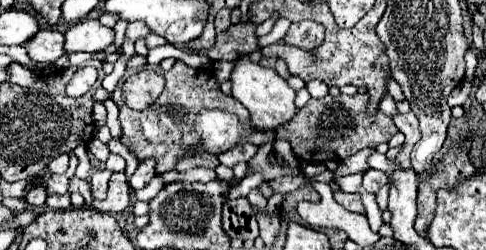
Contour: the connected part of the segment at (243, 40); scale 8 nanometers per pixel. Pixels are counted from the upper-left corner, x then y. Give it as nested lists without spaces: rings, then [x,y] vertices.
[[[238,23],[232,25],[228,31],[216,37],[216,43],[210,51],[204,51],[212,61],[230,61],[252,51],[260,49],[256,25],[254,23]]]

